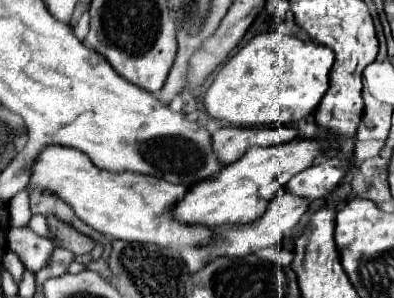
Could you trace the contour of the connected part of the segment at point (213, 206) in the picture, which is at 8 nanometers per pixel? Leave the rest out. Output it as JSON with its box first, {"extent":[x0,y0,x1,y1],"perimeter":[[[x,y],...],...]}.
{"extent":[171,141,321,227],"perimeter":[[[297,141],[289,145],[273,145],[273,149],[249,149],[245,157],[237,159],[233,165],[225,165],[221,173],[195,183],[189,187],[187,195],[171,209],[173,217],[183,225],[205,225],[221,227],[227,223],[249,223],[265,213],[269,201],[283,191],[285,181],[297,175],[301,169],[307,169],[313,159],[321,153],[321,147],[315,141]]]}

